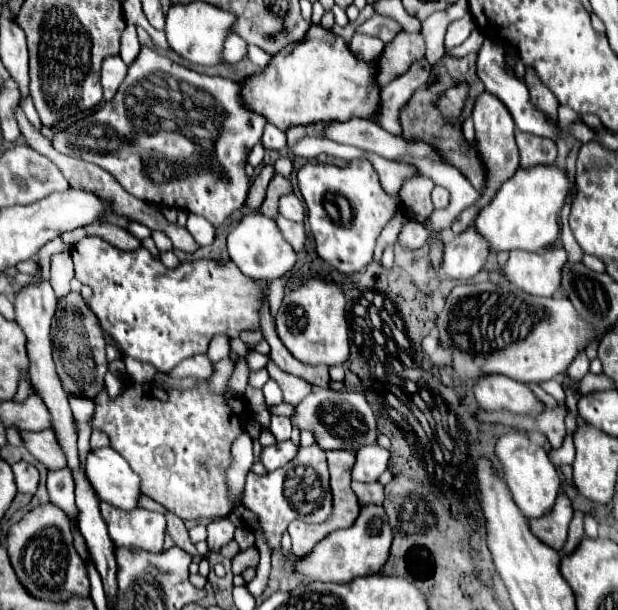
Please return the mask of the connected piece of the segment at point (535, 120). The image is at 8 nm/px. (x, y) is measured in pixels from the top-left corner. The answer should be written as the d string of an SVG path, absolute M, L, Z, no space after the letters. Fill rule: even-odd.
M486 39L482 49L478 51L478 77L482 79L482 83L486 85L486 91L494 91L502 101L504 105L508 107L510 115L514 117L514 123L520 131L524 133L534 133L534 135L540 135L540 137L548 137L548 139L554 139L558 137L558 123L550 123L546 119L544 113L540 113L538 109L534 109L530 105L530 95L528 95L528 89L524 85L522 79L518 79L514 75L514 71L504 63L504 53L506 53L506 47L502 41L496 41L496 39Z

